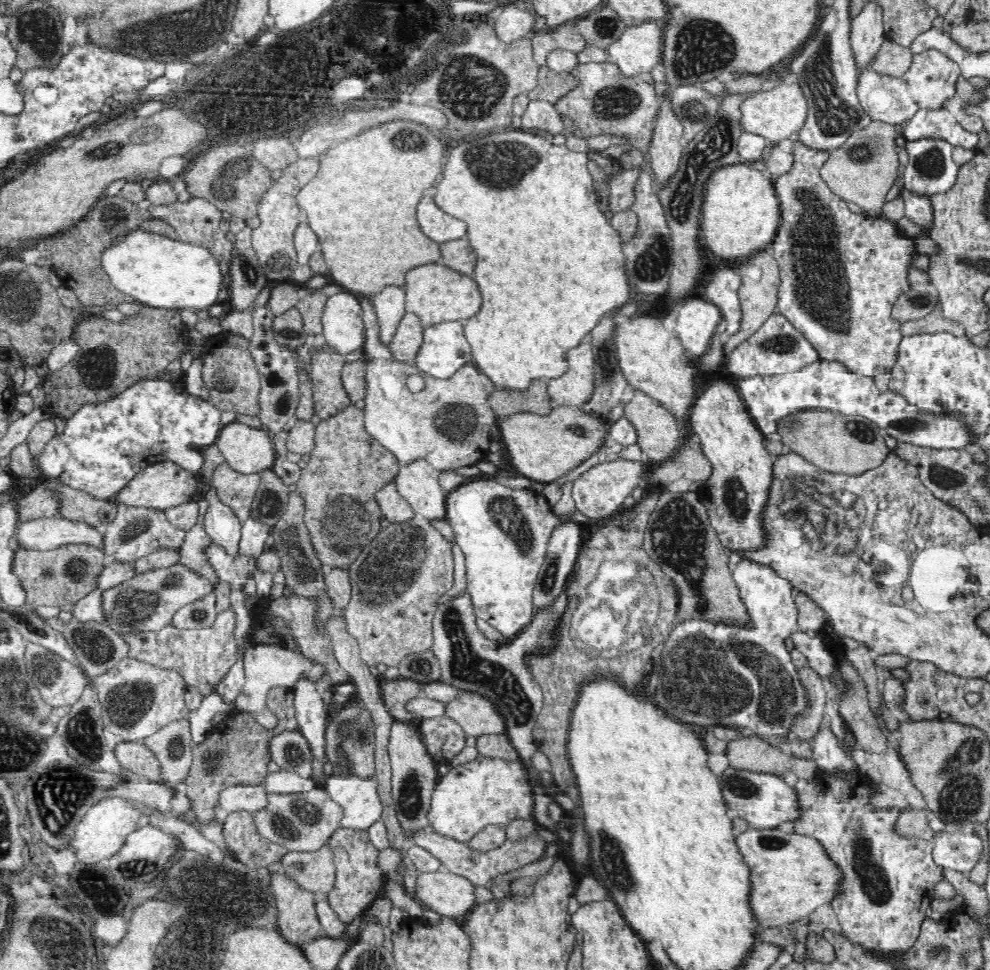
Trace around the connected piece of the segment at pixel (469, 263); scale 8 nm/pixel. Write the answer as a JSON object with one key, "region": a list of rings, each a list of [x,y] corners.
{"region":[[[466,236],[461,239],[439,243],[441,250],[440,262],[459,273],[473,276],[476,255]]]}

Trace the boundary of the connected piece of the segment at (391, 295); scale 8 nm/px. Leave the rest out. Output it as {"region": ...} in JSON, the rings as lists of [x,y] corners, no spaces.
{"region":[[[389,284],[372,295],[371,300],[380,325],[381,342],[391,349],[392,346],[389,346],[389,342],[393,332],[397,330],[401,315],[405,313],[405,289],[395,284]]]}

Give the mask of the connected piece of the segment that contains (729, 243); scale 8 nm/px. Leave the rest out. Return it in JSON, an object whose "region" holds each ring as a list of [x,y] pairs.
{"region":[[[755,162],[721,164],[713,168],[702,186],[701,211],[698,218],[699,242],[727,262],[742,262],[756,251],[769,248],[780,224],[780,207],[771,177]]]}

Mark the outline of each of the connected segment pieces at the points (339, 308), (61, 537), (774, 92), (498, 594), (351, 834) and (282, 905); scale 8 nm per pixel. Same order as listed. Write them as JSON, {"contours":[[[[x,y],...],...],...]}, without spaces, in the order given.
{"contours":[[[[352,292],[332,294],[322,310],[322,335],[327,344],[340,355],[364,350],[362,307]]],[[[62,516],[18,520],[13,540],[30,550],[52,550],[68,543],[92,544],[103,552],[99,531],[84,521],[73,521]]],[[[778,80],[770,90],[754,92],[740,105],[741,127],[746,132],[764,137],[768,143],[777,144],[790,134],[798,134],[807,117],[807,100],[798,84],[786,84]]],[[[485,477],[466,482],[448,492],[445,495],[445,511],[446,520],[454,532],[455,543],[464,554],[466,586],[470,590],[475,615],[494,627],[505,640],[514,640],[536,614],[532,600],[533,588],[537,572],[544,562],[548,539],[553,528],[560,522],[556,509],[549,504],[538,487],[512,490]]],[[[338,828],[329,840],[329,848],[335,860],[336,883],[327,893],[328,904],[332,907],[342,922],[351,923],[356,915],[362,915],[378,897],[386,894],[386,887],[381,881],[383,873],[377,867],[378,849],[370,843],[370,834],[364,830]]],[[[272,872],[270,890],[274,896],[279,933],[292,945],[302,946],[324,931],[315,909],[316,894],[300,887],[292,878]]]]}

